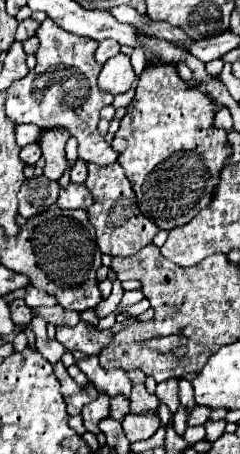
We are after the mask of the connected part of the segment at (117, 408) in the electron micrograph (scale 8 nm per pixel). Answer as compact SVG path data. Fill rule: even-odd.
M112 398L112 410L110 410L110 416L114 420L124 420L124 416L130 412L130 402L126 398Z

